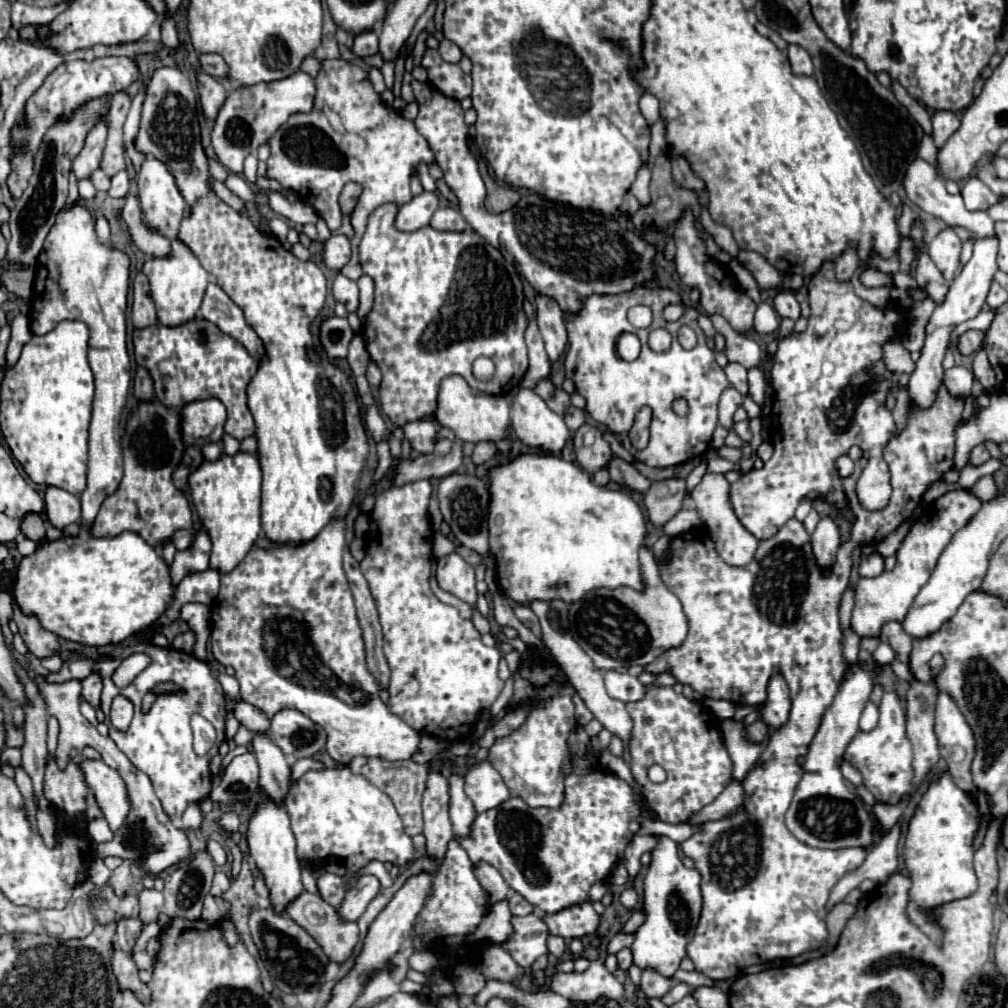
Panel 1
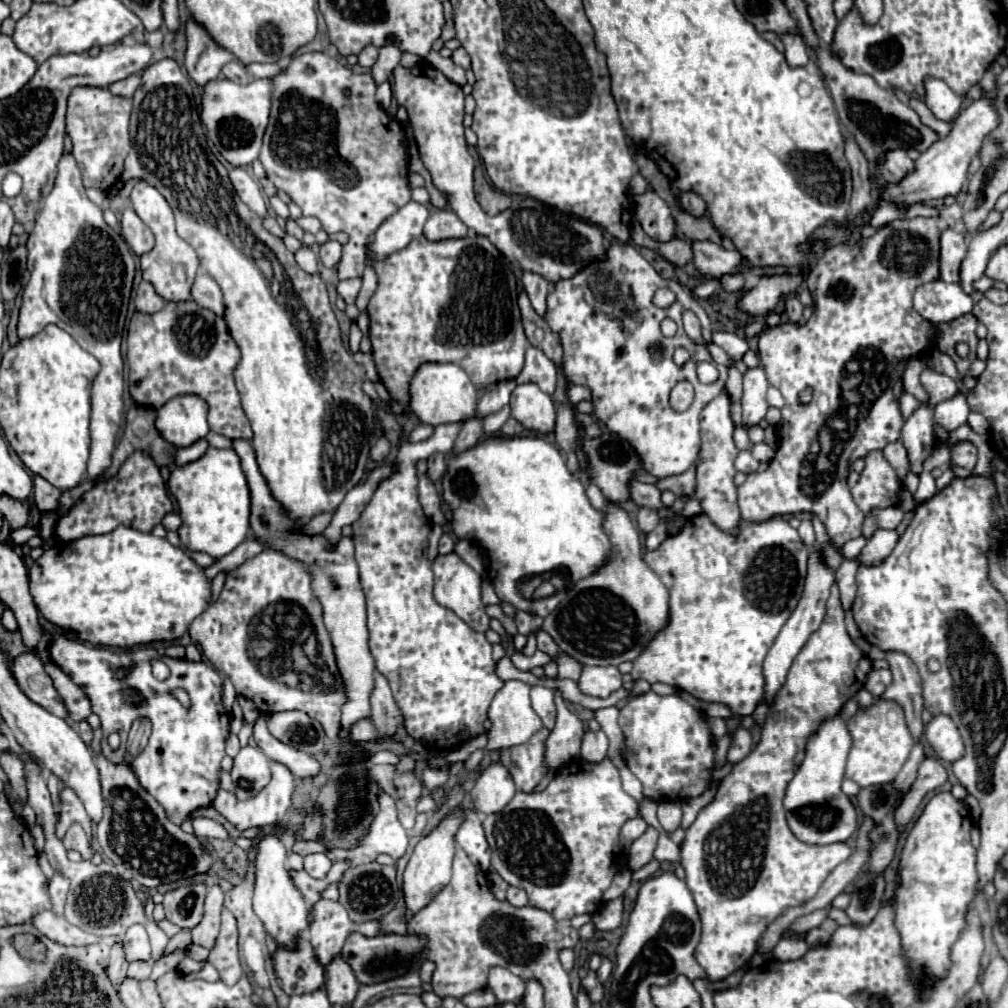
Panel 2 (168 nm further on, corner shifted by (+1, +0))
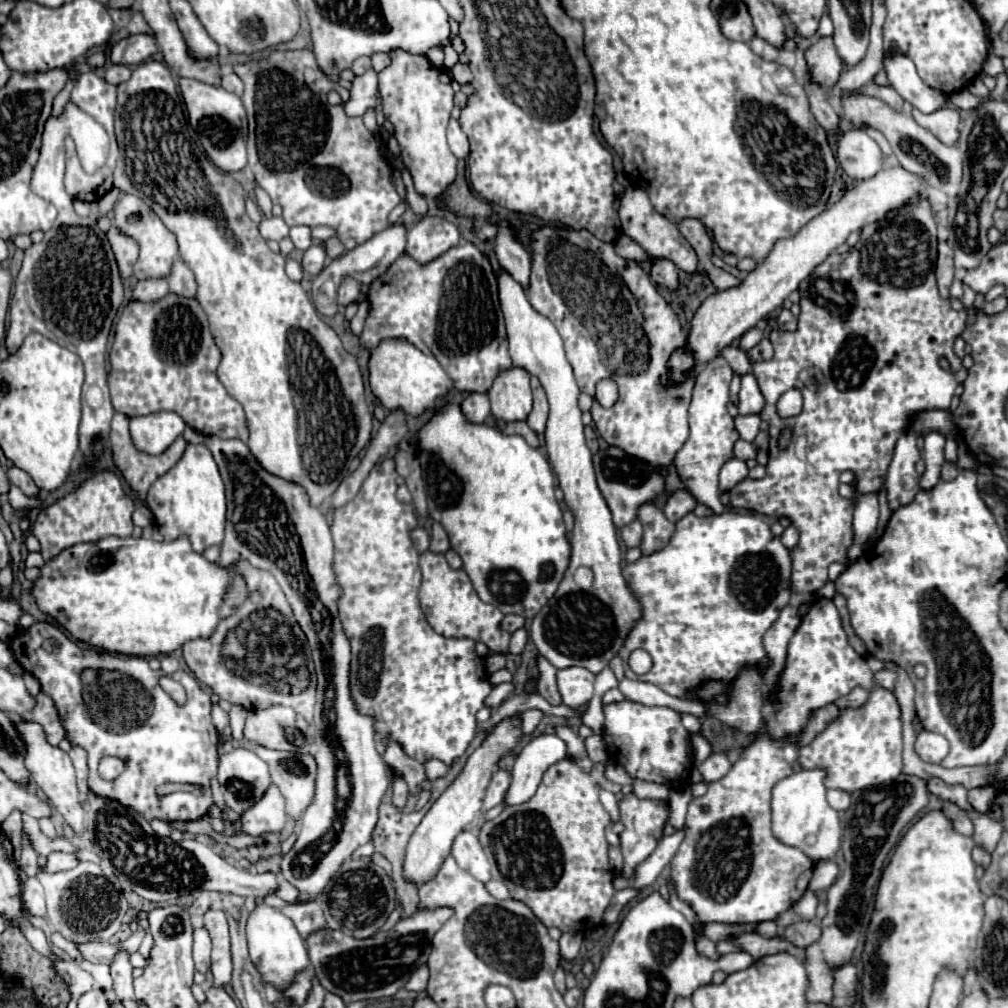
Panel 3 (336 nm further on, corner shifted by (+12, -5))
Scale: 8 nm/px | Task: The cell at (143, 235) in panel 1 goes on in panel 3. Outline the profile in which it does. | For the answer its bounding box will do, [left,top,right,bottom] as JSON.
[109,226,139,278]

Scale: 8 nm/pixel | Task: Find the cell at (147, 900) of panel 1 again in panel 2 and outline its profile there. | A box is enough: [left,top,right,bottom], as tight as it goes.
[124,925,150,959]

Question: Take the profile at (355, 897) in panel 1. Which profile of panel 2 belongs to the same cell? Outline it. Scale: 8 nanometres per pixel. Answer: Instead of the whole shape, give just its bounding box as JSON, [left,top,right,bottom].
[310,899,356,965]

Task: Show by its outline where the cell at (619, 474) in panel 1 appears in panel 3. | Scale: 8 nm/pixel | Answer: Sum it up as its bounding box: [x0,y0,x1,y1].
[639,504,675,554]

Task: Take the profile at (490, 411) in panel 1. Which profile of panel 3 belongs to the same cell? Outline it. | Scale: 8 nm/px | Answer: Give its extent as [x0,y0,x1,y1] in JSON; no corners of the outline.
[369,338,453,416]

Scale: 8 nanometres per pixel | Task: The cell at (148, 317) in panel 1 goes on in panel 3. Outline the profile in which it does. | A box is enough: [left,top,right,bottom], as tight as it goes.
[133,278,169,302]

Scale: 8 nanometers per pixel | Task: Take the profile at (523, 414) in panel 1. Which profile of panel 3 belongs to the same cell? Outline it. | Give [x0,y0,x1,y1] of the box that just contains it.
[489,366,531,422]

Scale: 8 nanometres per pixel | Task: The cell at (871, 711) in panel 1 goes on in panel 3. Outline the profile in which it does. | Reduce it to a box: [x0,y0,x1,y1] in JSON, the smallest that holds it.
[835,688,869,708]

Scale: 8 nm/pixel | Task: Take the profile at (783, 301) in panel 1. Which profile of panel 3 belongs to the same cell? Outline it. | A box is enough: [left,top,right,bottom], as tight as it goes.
[777,308,797,332]

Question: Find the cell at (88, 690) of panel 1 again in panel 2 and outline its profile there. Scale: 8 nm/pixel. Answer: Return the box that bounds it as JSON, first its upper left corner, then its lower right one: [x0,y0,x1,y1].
[46,663,92,723]

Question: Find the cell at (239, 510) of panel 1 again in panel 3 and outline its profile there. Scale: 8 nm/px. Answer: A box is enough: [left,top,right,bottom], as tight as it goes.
[147,444,225,552]

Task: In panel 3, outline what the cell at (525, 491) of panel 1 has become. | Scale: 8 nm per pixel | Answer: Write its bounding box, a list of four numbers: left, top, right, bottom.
[417,404,571,618]

